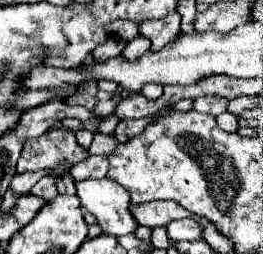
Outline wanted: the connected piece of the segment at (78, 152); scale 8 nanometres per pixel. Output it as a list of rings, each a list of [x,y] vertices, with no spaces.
[[[53,128],[39,138],[31,138],[23,144],[17,174],[45,170],[51,176],[59,176],[61,166],[73,168],[89,158],[87,148],[79,146],[75,134],[65,128]]]

